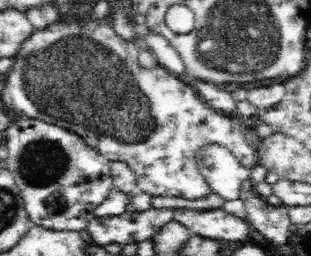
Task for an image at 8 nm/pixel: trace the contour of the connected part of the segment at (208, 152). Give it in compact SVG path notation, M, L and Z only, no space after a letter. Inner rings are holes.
M216 143L202 147L198 153L198 169L210 183L212 193L222 195L224 201L240 199L240 189L250 179L250 169L230 149Z

